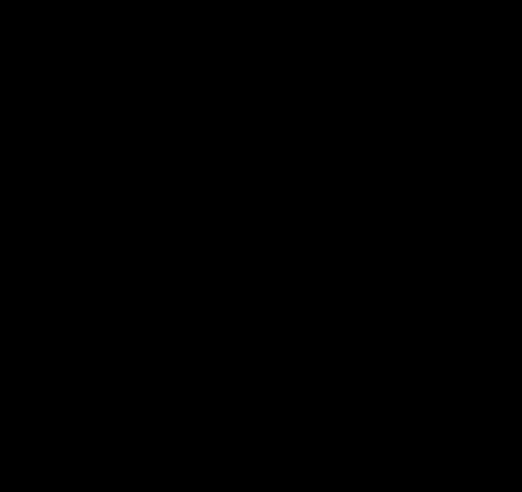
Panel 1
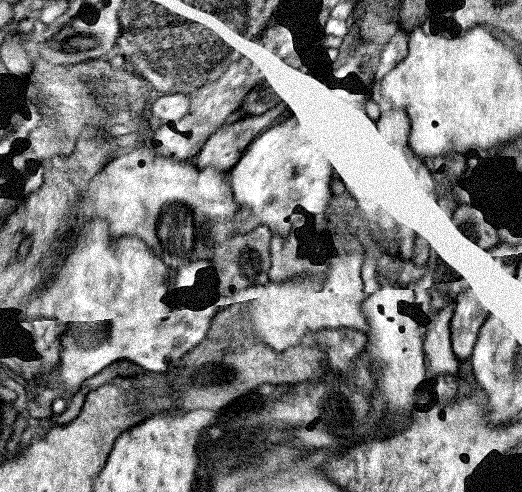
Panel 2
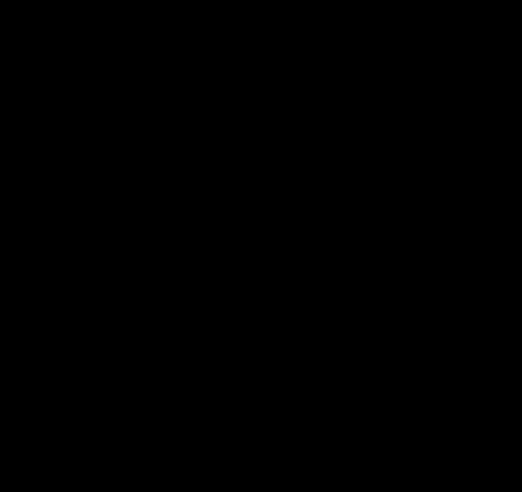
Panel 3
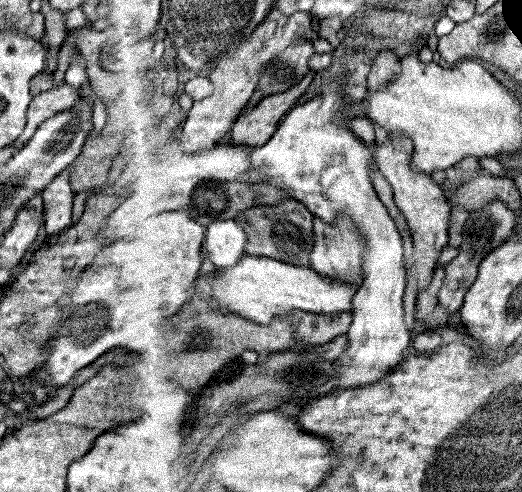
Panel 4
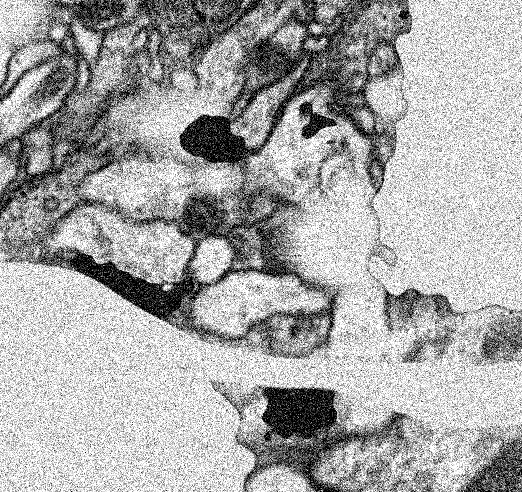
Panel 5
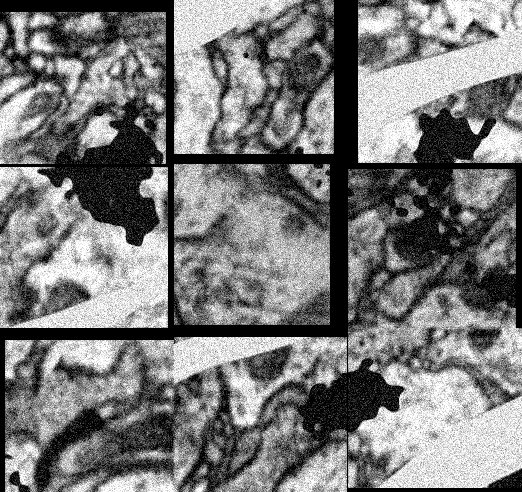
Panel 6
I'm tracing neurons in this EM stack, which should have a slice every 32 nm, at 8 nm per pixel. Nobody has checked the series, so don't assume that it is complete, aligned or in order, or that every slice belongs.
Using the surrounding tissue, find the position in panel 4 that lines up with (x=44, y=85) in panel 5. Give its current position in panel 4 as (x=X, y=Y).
(x=62, y=133)

